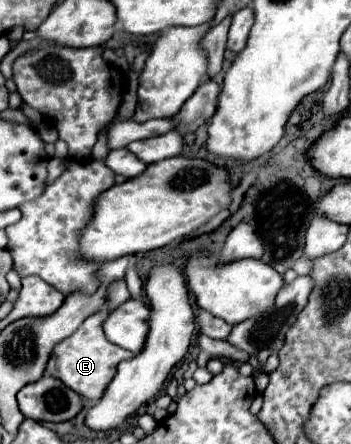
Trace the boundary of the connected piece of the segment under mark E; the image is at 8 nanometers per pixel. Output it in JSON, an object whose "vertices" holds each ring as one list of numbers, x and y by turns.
{"vertices":[[105,310,89,316,79,328,77,332,73,332,69,338,65,338,63,342,57,344,57,348,53,348,49,364,47,364,47,374,57,376,63,384,67,384,71,390,75,390,79,396,83,396,85,400,99,400,105,392,105,388,109,386,111,378,115,376,115,368,119,362,133,358,133,352,109,342,103,334,103,320,105,320]]}

